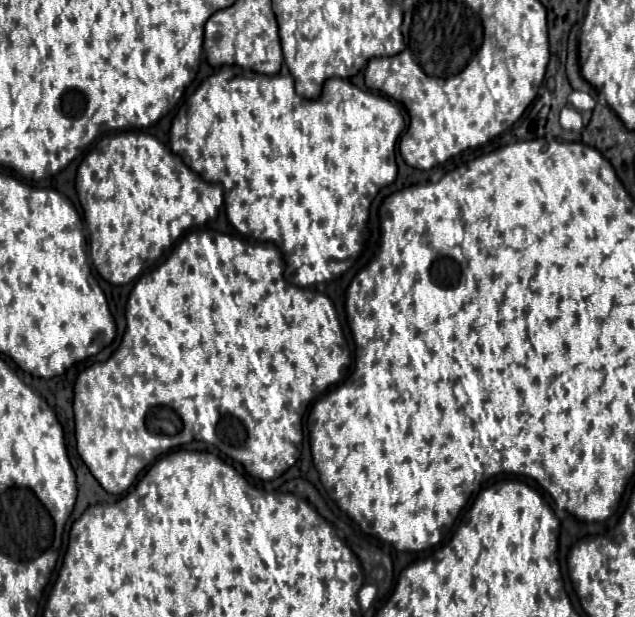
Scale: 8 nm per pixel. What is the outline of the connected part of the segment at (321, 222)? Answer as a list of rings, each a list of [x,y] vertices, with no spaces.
[[[221,66],[215,74],[211,74],[207,80],[203,80],[199,84],[199,88],[187,98],[185,114],[183,114],[183,104],[181,104],[177,116],[173,118],[173,124],[171,124],[169,146],[175,154],[179,154],[183,158],[183,162],[191,170],[201,174],[201,178],[223,186],[227,218],[236,232],[245,238],[273,242],[285,258],[285,278],[289,282],[293,282],[295,286],[307,288],[311,284],[329,282],[329,280],[341,276],[343,272],[347,272],[353,266],[353,260],[359,258],[359,254],[363,250],[365,236],[367,236],[369,206],[371,206],[373,198],[377,196],[377,192],[381,190],[381,186],[389,186],[397,176],[395,144],[397,144],[403,128],[405,128],[405,122],[403,122],[401,110],[397,104],[393,104],[393,100],[389,100],[383,94],[365,92],[343,78],[325,80],[321,96],[317,100],[309,100],[309,98],[303,98],[295,92],[295,82],[289,72],[279,72],[279,74],[267,76],[267,74],[257,74],[253,70],[243,70],[239,66]]]

